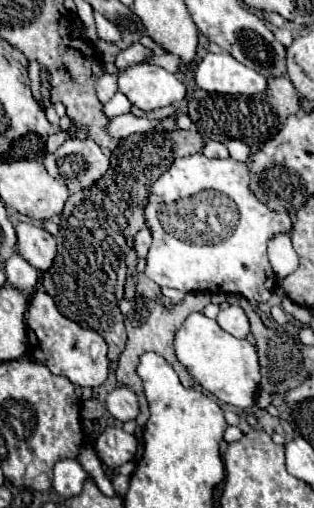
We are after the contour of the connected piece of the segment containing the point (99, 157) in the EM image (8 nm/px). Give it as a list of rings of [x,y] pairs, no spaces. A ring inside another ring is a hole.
[[[69,138],[61,146],[61,154],[49,154],[43,158],[43,166],[73,194],[89,188],[107,172],[109,156],[105,156],[93,140]]]

